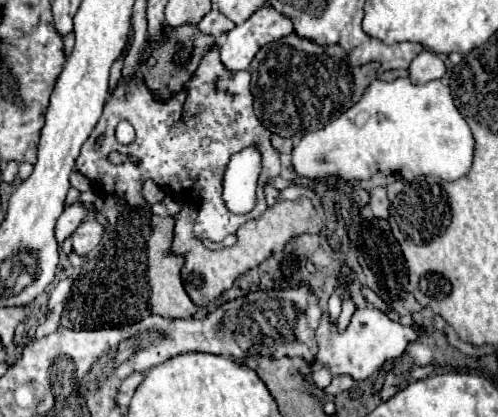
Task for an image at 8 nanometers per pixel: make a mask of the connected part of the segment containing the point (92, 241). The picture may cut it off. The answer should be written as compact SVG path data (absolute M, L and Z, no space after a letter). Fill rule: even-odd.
M98 220L82 222L78 226L78 230L70 236L72 244L74 244L74 252L76 254L86 254L86 252L94 250L100 244L102 234L104 234L104 226Z

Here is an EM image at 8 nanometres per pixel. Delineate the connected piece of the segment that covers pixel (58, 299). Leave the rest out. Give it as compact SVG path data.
M68 278L60 281L56 285L48 302L49 311L51 311L52 309L51 305L58 305L65 299L65 297L67 297L70 294L72 289L72 284L73 284L73 279Z

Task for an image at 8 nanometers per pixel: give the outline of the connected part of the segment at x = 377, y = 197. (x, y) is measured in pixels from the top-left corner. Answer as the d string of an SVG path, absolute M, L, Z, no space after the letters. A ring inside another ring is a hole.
M374 188L370 196L370 210L376 218L388 218L390 214L390 200L386 198L386 188Z

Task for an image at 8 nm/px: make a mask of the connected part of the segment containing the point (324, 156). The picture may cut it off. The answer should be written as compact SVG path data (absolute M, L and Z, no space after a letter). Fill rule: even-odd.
M408 78L394 82L374 80L362 100L348 108L338 120L320 130L308 132L292 150L292 166L300 176L322 180L322 176L342 176L342 180L368 180L378 170L398 172L404 180L416 176L438 176L442 180L458 180L466 176L474 160L474 136L464 116L454 104L450 86L442 80L412 84Z

